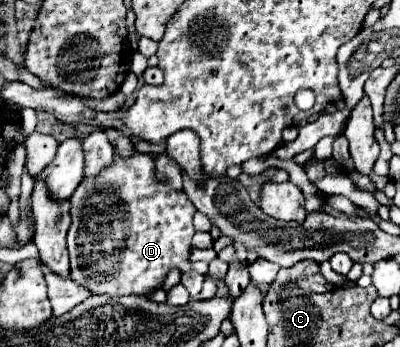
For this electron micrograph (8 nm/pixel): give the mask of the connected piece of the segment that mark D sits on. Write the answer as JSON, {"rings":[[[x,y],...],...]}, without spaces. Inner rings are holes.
{"rings":[[[115,151],[115,161],[113,161],[115,165],[111,165],[111,167],[103,167],[101,171],[99,171],[99,175],[97,177],[85,177],[81,183],[79,183],[79,187],[75,189],[75,193],[71,195],[71,209],[69,209],[69,215],[71,215],[71,227],[69,227],[69,235],[67,235],[67,247],[69,247],[69,255],[71,255],[71,279],[77,283],[77,285],[81,285],[81,287],[85,287],[85,289],[89,289],[91,293],[99,293],[99,295],[111,295],[111,297],[119,297],[119,295],[131,295],[131,293],[135,293],[135,295],[151,295],[153,291],[157,291],[157,289],[161,289],[163,287],[163,283],[165,283],[165,277],[167,277],[167,273],[171,271],[171,269],[181,269],[183,273],[187,273],[187,269],[191,269],[191,261],[189,261],[189,253],[191,253],[191,237],[193,237],[193,213],[195,213],[195,205],[189,201],[189,197],[183,193],[183,191],[179,191],[179,189],[173,189],[171,185],[167,185],[167,183],[161,183],[159,179],[157,179],[157,175],[155,175],[155,161],[151,159],[151,155],[141,155],[141,153],[135,153],[135,155],[131,155],[131,157],[121,157],[117,151]],[[121,213],[123,213],[123,225],[125,225],[125,231],[123,231],[123,239],[119,239],[119,241],[125,241],[125,247],[119,247],[119,249],[115,249],[115,245],[121,245],[121,243],[115,243],[117,241],[117,235],[121,235],[121,229],[117,229],[117,225],[121,225]],[[91,265],[97,265],[99,267],[99,271],[85,271],[87,267],[91,267]]]}

